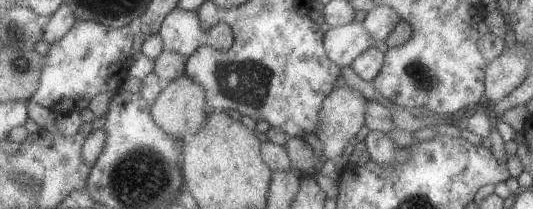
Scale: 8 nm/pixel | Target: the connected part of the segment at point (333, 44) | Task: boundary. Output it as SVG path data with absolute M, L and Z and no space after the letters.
M355 21L326 31L324 47L328 57L341 68L350 65L357 55L371 47L378 47L384 53L390 48L385 41L374 41L374 37L364 29L363 22Z

